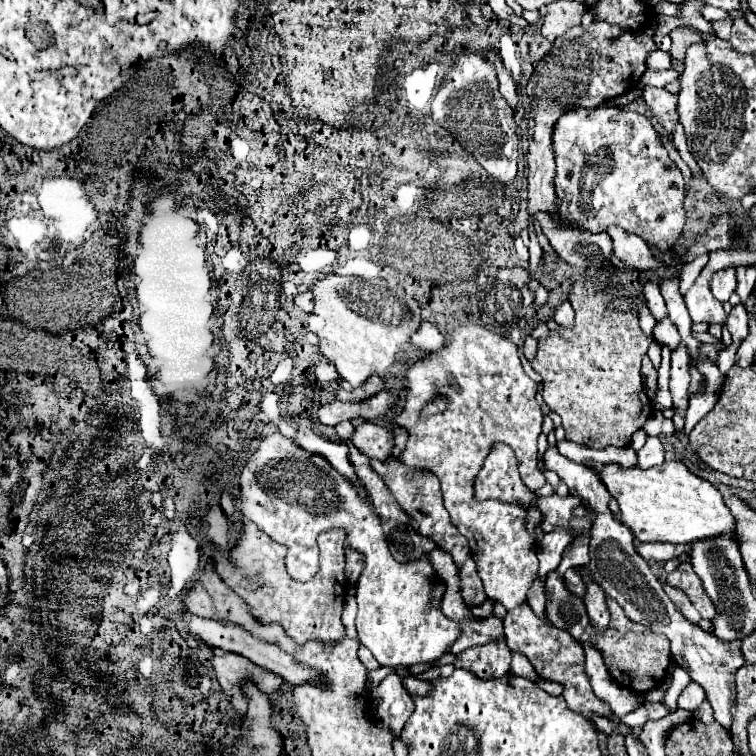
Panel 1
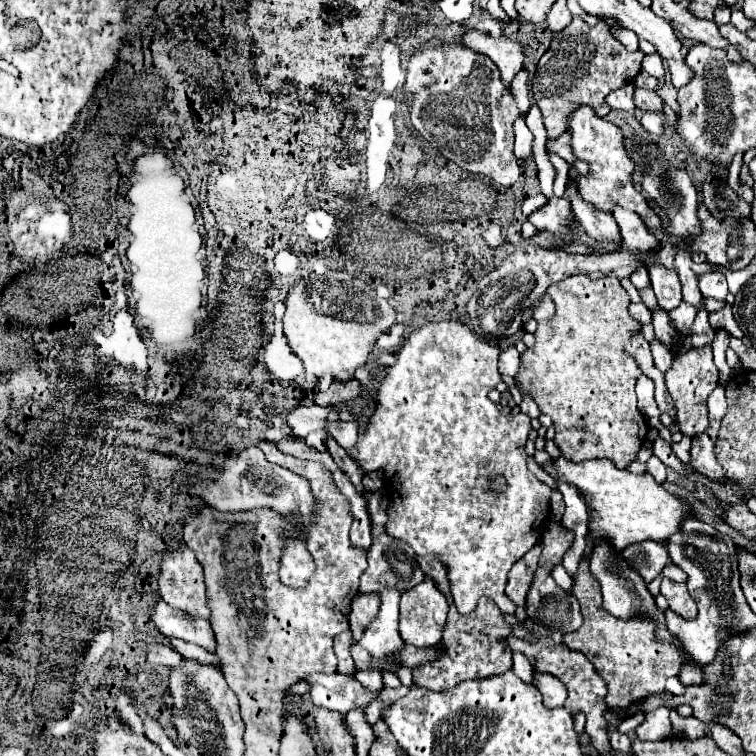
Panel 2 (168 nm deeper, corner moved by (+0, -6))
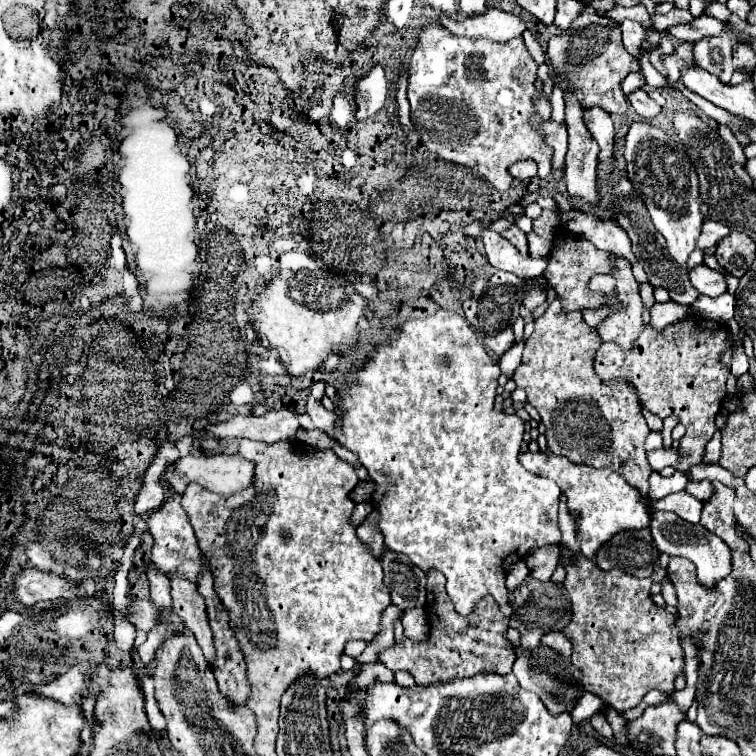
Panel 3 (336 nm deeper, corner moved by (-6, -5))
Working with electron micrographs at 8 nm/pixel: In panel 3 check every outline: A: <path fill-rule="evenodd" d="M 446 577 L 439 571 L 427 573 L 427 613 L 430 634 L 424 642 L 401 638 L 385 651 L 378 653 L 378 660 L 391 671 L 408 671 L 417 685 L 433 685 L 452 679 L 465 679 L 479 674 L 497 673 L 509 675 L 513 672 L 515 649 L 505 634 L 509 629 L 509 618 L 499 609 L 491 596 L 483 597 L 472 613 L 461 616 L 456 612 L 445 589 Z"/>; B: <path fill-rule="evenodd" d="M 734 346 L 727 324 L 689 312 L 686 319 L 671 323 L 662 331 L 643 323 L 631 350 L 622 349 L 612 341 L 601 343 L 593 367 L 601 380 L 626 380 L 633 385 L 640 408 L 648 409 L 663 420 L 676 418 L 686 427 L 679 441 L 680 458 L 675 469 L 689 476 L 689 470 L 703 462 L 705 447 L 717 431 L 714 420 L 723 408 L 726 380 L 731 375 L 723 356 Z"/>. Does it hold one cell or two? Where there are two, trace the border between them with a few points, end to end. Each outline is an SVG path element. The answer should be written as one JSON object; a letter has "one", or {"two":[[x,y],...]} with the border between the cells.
{"A":"one","B":"one"}

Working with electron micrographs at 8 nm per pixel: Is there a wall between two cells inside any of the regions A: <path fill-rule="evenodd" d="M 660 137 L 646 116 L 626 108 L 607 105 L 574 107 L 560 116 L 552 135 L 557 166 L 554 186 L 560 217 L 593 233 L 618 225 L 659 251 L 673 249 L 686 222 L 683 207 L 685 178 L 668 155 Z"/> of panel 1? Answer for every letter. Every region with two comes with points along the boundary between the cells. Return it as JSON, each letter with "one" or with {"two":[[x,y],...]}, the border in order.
{"A":"one"}

